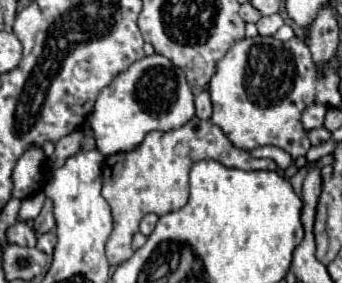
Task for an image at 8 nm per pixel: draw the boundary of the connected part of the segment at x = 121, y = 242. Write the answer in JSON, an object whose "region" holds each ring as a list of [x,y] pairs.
{"region":[[[193,117],[173,131],[151,131],[139,147],[127,153],[117,153],[105,159],[103,165],[103,191],[113,211],[113,233],[107,241],[107,259],[113,267],[119,267],[133,255],[131,239],[139,231],[139,221],[147,213],[165,215],[181,209],[189,197],[189,169],[201,159],[217,159],[227,167],[237,169],[277,169],[271,159],[253,159],[247,151],[235,147],[227,135],[213,123]]]}

